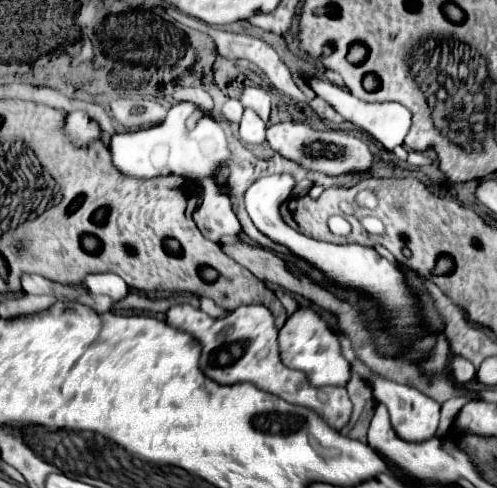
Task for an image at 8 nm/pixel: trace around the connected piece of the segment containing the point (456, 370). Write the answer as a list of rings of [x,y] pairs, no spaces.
[[[451,353],[451,367],[453,367],[453,379],[457,383],[467,383],[475,377],[475,367],[471,365],[471,361],[457,357]]]

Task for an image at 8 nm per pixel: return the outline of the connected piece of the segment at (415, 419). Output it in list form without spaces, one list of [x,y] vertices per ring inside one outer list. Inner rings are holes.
[[[335,329],[335,335],[337,335],[337,339],[339,339],[343,357],[345,357],[345,359],[349,361],[349,365],[351,365],[351,371],[357,373],[363,381],[367,381],[369,387],[371,387],[371,391],[373,391],[373,399],[375,399],[377,403],[381,403],[381,405],[387,407],[387,411],[389,411],[389,415],[391,415],[391,425],[393,425],[395,433],[397,433],[401,439],[405,439],[405,441],[425,441],[425,439],[433,437],[435,431],[437,431],[437,423],[439,423],[439,403],[433,401],[431,397],[423,395],[423,393],[417,391],[415,387],[407,387],[407,385],[395,383],[395,381],[389,381],[389,379],[385,379],[385,377],[379,377],[377,373],[373,373],[373,371],[357,357],[357,353],[355,353],[349,337],[347,337],[343,331]]]

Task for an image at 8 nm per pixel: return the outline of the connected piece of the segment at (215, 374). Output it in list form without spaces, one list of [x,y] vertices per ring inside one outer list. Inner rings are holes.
[[[187,303],[173,305],[165,313],[165,321],[173,325],[175,329],[181,329],[185,333],[191,333],[199,345],[201,345],[201,357],[199,357],[199,369],[219,385],[235,385],[235,383],[251,383],[257,389],[263,389],[267,393],[273,393],[281,397],[287,403],[303,405],[311,411],[315,411],[319,417],[325,419],[327,425],[333,425],[333,429],[341,429],[349,415],[351,415],[351,401],[347,397],[347,389],[339,387],[325,387],[323,389],[311,387],[301,371],[287,369],[279,359],[277,349],[277,327],[271,311],[263,305],[241,305],[235,311],[227,313],[221,319],[211,319],[201,309],[195,309]],[[231,345],[241,347],[241,355],[235,359],[231,357]]]

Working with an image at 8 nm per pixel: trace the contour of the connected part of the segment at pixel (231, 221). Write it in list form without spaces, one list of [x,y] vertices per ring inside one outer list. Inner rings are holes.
[[[209,177],[195,179],[195,183],[201,189],[201,203],[193,213],[199,231],[211,241],[217,241],[223,235],[239,235],[241,225],[231,209],[229,197],[221,193],[217,183]]]

